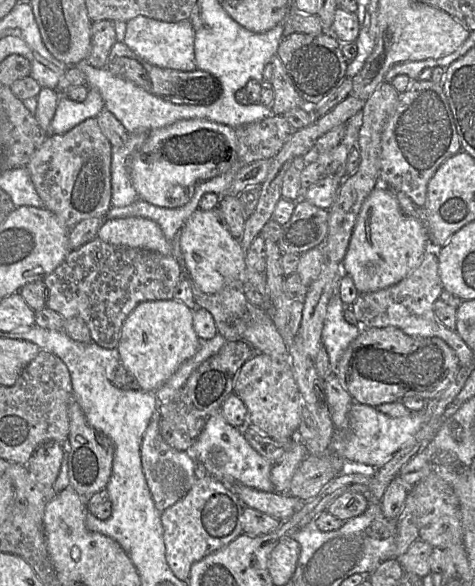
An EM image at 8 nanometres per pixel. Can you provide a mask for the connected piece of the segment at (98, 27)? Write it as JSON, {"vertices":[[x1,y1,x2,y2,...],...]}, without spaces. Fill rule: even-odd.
{"vertices":[[101,20,92,23,91,29,91,52,86,59,96,68,106,66,109,53,117,42,114,21]]}

